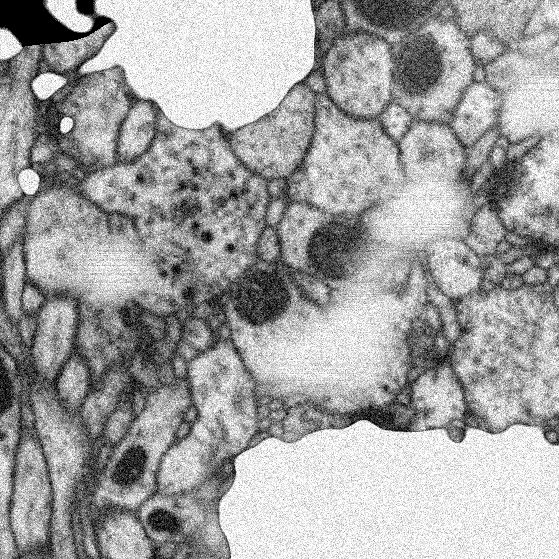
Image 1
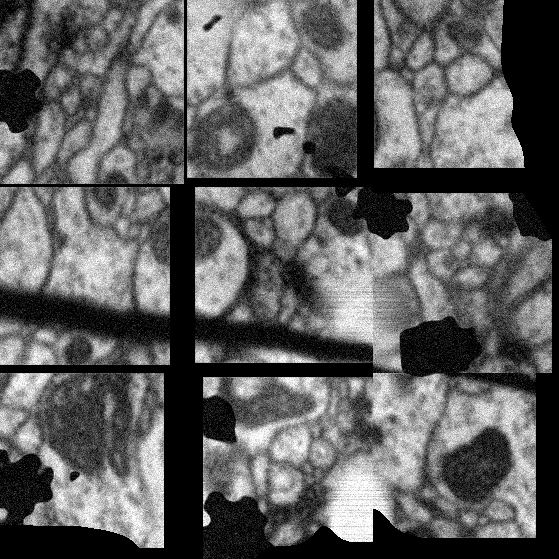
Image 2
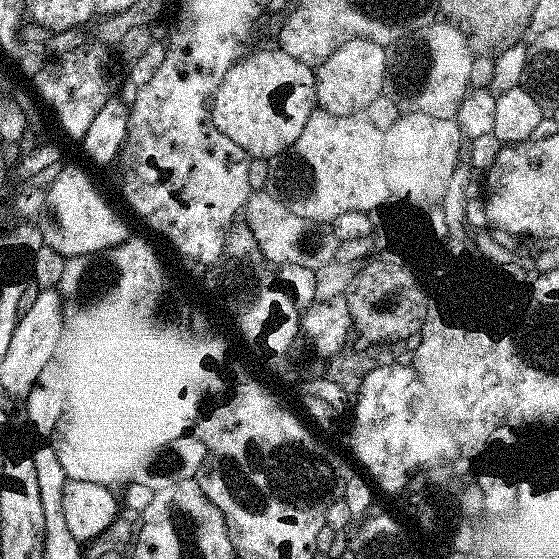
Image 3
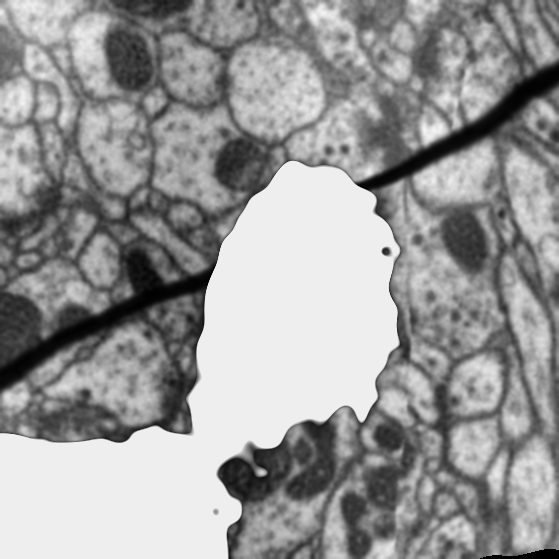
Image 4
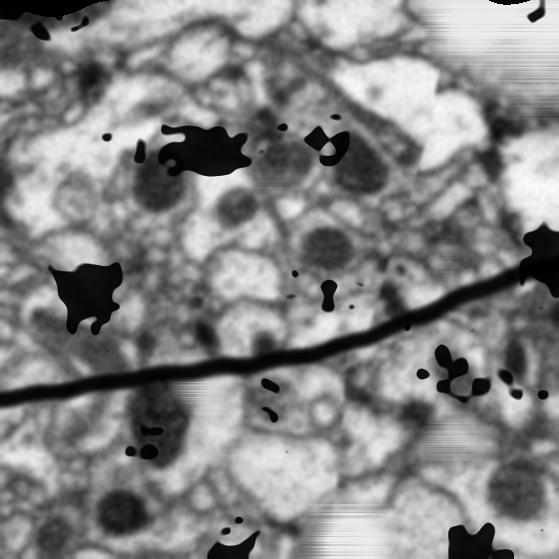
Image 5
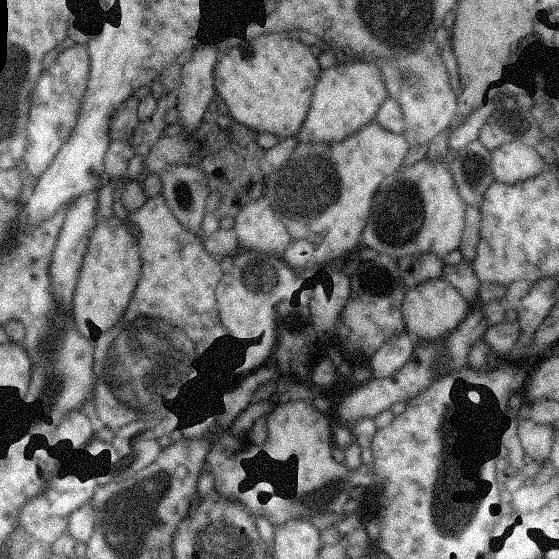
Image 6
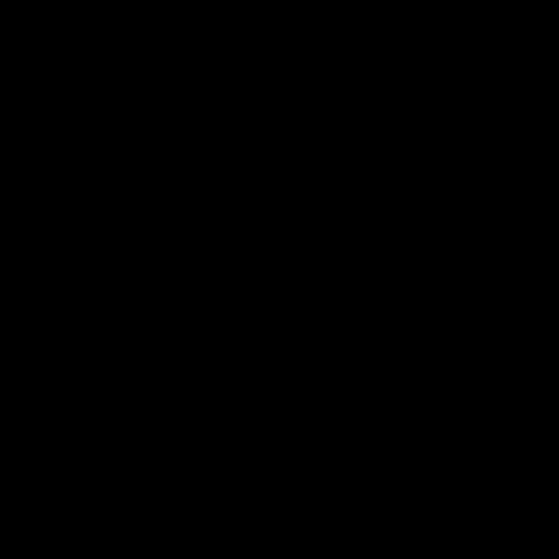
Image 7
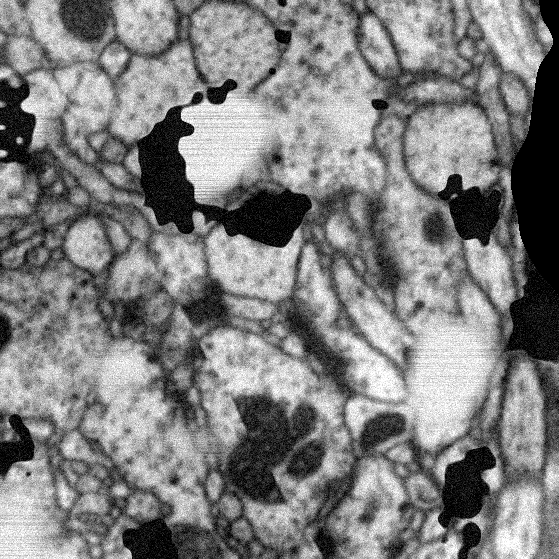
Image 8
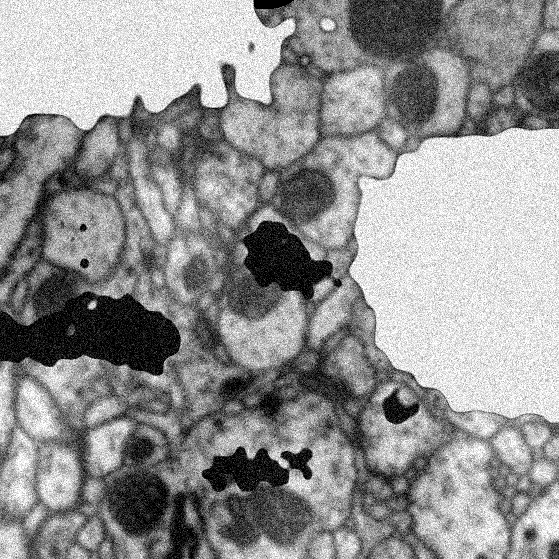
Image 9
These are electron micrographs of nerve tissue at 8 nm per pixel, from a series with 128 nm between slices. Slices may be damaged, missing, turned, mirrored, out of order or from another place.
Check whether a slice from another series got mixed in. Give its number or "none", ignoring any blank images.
5

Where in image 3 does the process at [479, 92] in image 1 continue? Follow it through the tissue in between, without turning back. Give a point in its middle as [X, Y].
[475, 117]

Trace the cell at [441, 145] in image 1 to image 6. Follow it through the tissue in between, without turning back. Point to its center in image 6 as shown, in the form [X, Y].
[416, 211]

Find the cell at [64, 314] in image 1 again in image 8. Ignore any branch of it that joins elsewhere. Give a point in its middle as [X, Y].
[487, 263]

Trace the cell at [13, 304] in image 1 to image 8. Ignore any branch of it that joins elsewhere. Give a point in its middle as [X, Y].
[487, 93]

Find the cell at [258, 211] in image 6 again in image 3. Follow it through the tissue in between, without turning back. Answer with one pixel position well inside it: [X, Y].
[286, 240]

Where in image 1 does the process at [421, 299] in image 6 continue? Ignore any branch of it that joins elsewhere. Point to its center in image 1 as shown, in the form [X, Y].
[457, 271]

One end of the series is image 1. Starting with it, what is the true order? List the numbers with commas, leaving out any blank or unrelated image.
1, 8, 3, 4, 9, 2, 6

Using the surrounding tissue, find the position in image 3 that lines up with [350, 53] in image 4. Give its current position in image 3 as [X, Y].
[187, 68]

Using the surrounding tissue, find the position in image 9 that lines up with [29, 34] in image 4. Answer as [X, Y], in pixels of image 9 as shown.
[516, 67]

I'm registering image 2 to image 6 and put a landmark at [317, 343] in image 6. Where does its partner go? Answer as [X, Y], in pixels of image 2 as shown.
[280, 287]

